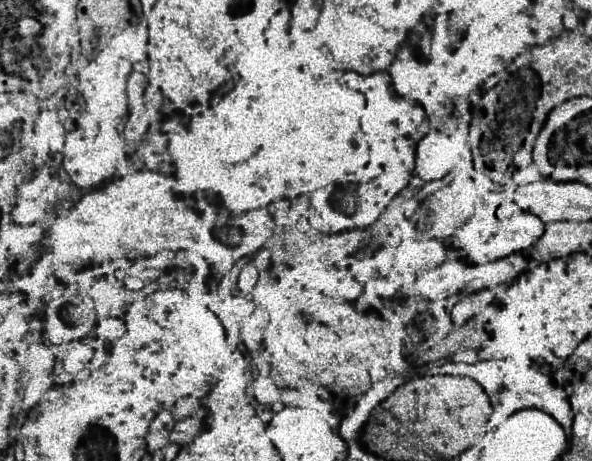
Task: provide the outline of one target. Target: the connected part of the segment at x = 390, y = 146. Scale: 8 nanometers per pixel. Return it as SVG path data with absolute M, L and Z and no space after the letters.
M340 72L338 82L342 82L350 90L356 90L364 100L364 110L362 110L362 116L358 118L358 130L354 132L354 142L358 146L358 150L362 152L364 166L358 174L352 174L348 182L324 184L324 188L316 188L316 192L308 194L308 198L310 198L308 220L322 234L336 234L336 232L366 228L366 226L374 224L378 220L378 216L386 210L390 200L408 184L412 170L414 170L416 144L424 134L430 132L430 124L424 114L424 108L412 100L396 96L390 86L388 74L378 72L378 74L370 74L370 76L360 76L356 72Z

